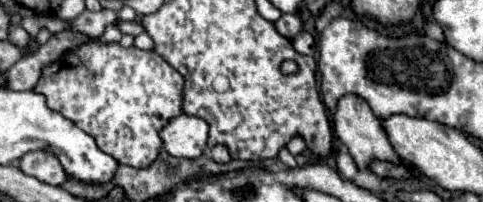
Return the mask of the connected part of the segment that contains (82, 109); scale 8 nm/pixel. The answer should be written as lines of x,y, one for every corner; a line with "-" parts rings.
86,42
80,48
64,54
54,64
46,66
34,90
46,96
48,106
52,110
60,112
64,118
72,120
80,130
90,134
102,152
110,154
120,164
146,168
156,160
162,146
158,130
164,128
170,118
182,114
182,84
184,78
156,52
140,50
136,46
122,48
116,42

